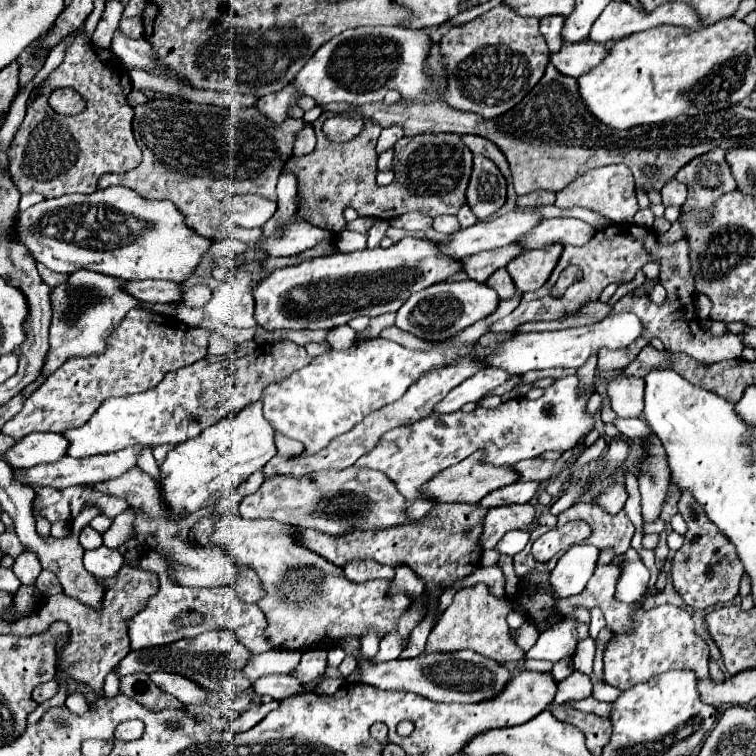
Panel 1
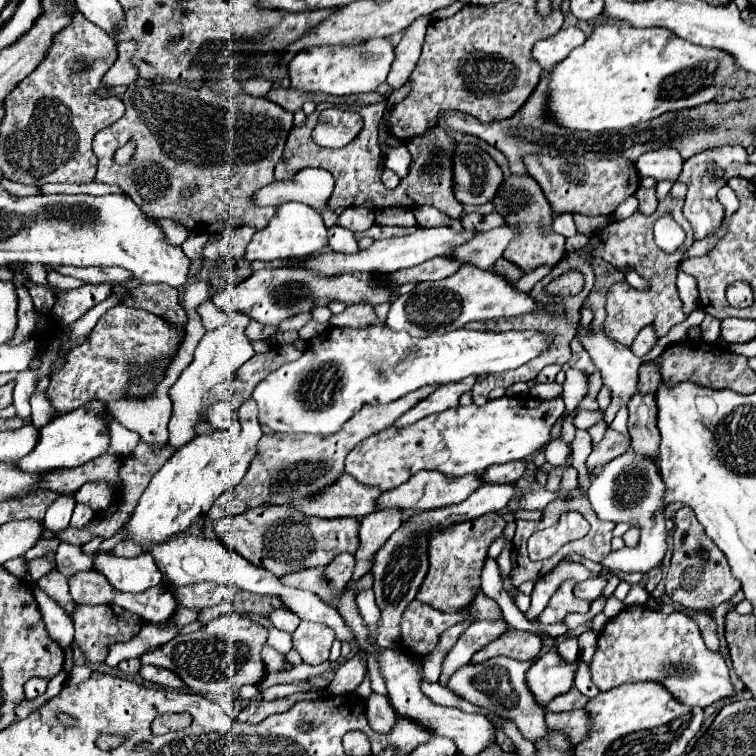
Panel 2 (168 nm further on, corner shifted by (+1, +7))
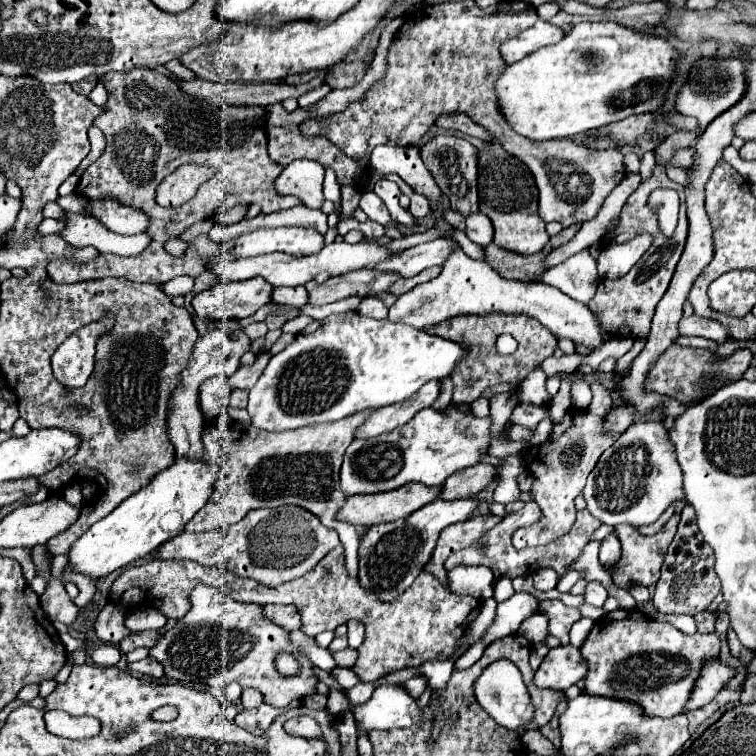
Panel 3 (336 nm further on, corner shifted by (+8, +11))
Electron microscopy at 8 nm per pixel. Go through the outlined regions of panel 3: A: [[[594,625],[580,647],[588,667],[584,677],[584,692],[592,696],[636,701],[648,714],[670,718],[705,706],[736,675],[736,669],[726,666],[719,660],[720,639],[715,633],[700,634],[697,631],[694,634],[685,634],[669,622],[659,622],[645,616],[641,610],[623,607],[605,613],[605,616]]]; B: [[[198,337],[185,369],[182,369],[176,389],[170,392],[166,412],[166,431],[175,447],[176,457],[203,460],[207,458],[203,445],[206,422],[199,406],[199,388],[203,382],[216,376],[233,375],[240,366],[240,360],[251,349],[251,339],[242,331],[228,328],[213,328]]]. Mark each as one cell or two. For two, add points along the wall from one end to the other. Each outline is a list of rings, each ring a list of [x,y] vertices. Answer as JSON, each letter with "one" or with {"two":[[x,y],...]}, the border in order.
{"A":{"two":[[718,659],[711,659],[703,667],[688,701],[684,705],[683,711]]},"B":"one"}

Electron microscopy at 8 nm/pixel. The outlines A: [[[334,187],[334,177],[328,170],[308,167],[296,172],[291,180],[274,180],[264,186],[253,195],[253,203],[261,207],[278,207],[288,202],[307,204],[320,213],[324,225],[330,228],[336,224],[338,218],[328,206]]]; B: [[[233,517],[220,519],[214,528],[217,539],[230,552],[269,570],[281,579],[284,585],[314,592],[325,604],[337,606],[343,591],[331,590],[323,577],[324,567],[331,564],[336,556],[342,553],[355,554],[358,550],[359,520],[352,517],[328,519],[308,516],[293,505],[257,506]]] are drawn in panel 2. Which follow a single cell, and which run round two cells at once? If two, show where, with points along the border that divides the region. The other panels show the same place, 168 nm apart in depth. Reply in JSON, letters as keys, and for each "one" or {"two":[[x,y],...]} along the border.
{"A":"one","B":{"two":[[323,567],[304,568],[300,571],[289,572],[280,578]]}}

